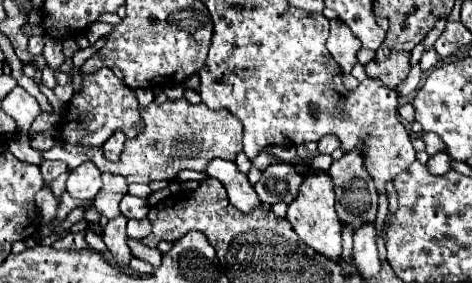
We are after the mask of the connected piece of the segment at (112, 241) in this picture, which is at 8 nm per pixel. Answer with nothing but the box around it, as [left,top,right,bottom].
[103,215,131,265]

